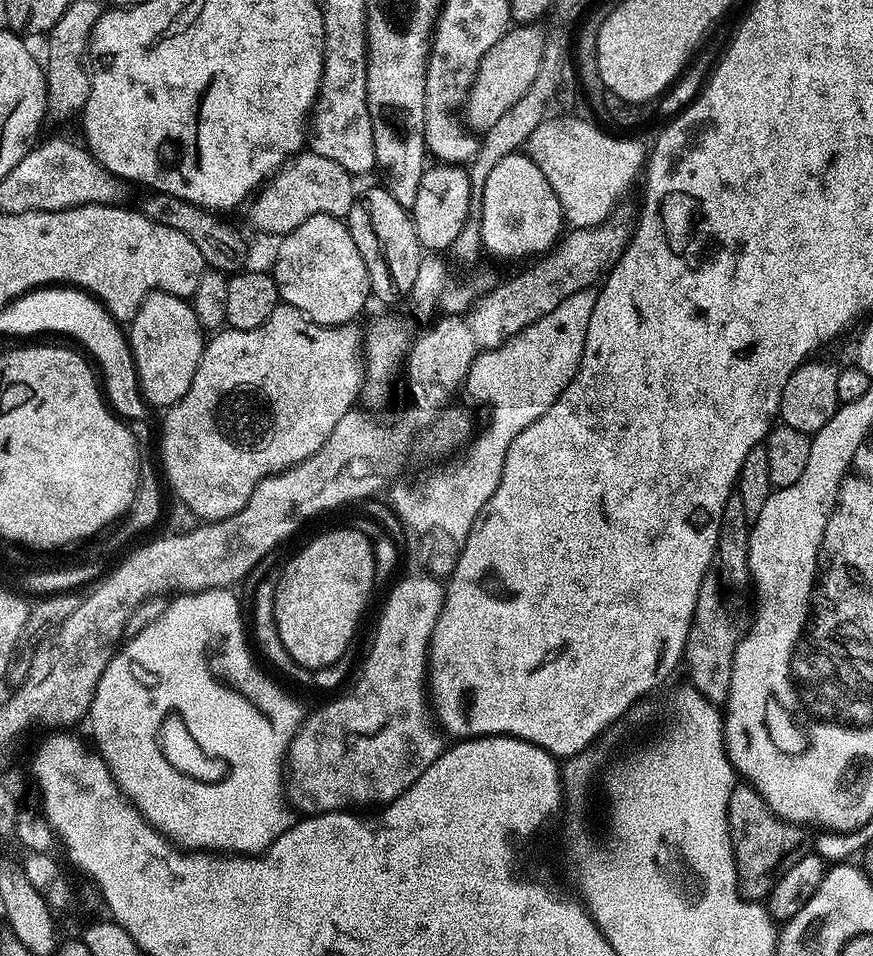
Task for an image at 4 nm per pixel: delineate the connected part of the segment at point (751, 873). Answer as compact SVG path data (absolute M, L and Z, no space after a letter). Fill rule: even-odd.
M737 783L730 794L728 803L728 833L732 839L732 853L736 859L736 887L743 899L760 902L771 892L776 884L776 877L788 867L790 858L797 860L806 855L810 836L798 824L782 819L774 810L768 808L768 803L762 794L751 783Z

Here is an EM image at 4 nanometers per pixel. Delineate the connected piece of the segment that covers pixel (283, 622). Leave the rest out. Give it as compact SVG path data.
M359 527L332 528L321 536L316 536L279 573L280 581L274 594L274 618L278 638L286 646L286 654L294 658L298 666L309 670L325 668L330 662L338 662L344 652L353 646L356 627L364 616L364 607L372 596L372 587L378 583L374 566L372 540L360 532Z

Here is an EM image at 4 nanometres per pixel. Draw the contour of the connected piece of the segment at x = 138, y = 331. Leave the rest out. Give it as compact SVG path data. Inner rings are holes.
M152 292L142 302L126 335L136 364L140 395L153 409L171 408L190 390L206 343L205 329L201 328L191 303L169 292Z

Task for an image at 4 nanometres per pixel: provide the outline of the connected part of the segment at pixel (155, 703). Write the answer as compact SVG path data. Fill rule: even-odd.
M208 588L204 592L177 595L177 600L174 600L174 598L169 599L166 610L161 616L154 618L154 622L150 622L150 626L146 626L138 634L131 636L127 642L121 643L117 647L116 653L110 658L110 662L98 682L86 720L87 723L92 723L92 736L96 739L94 747L100 753L101 758L108 764L108 769L112 772L116 785L123 790L125 796L135 804L136 809L163 836L168 837L172 843L180 845L185 850L211 850L217 854L255 856L265 852L293 823L294 816L286 805L286 800L282 793L282 785L286 779L288 747L292 739L296 737L296 732L305 719L306 712L300 709L300 704L294 697L287 696L270 677L263 676L260 673L260 668L256 665L257 657L250 647L249 633L248 636L244 633L246 616L245 613L244 616L240 613L240 604L236 601L234 593L235 591L227 588ZM173 714L180 716L182 722L186 722L186 730L190 730L190 734L196 736L196 740L202 746L202 750L206 750L212 756L216 756L228 765L228 774L224 779L216 781L215 784L207 784L201 780L190 778L178 770L174 770L174 766L170 766L170 762L166 762L166 758L160 749L160 727L164 720Z

